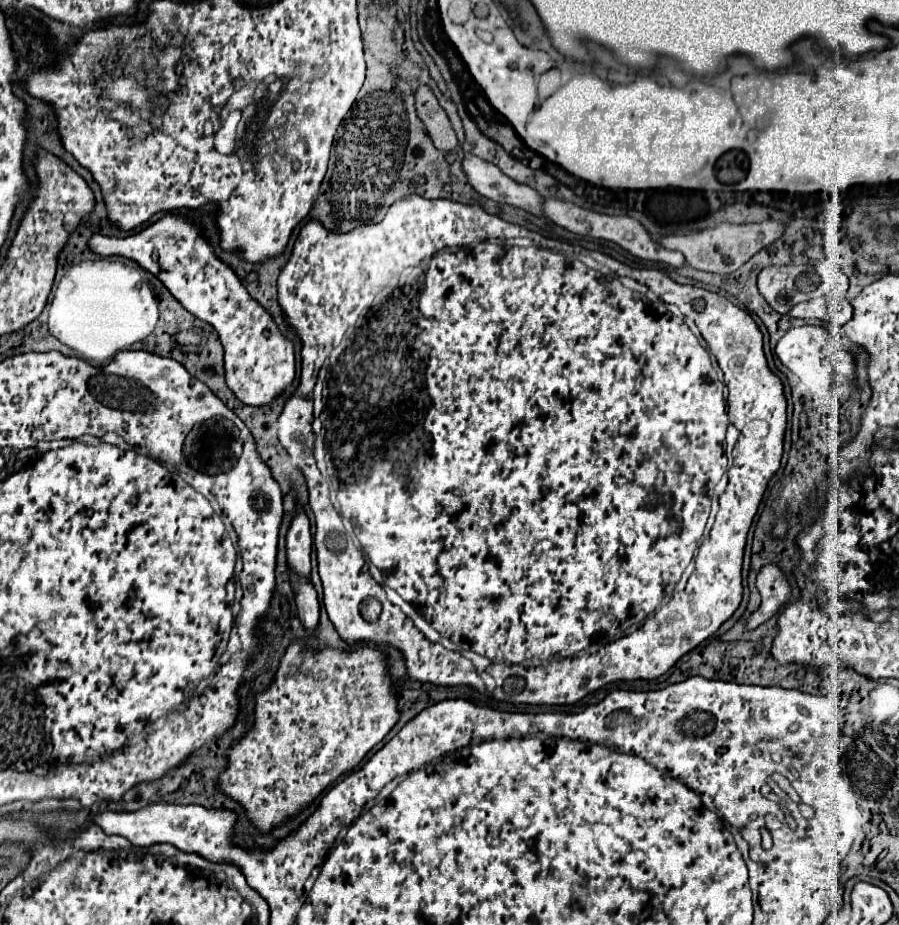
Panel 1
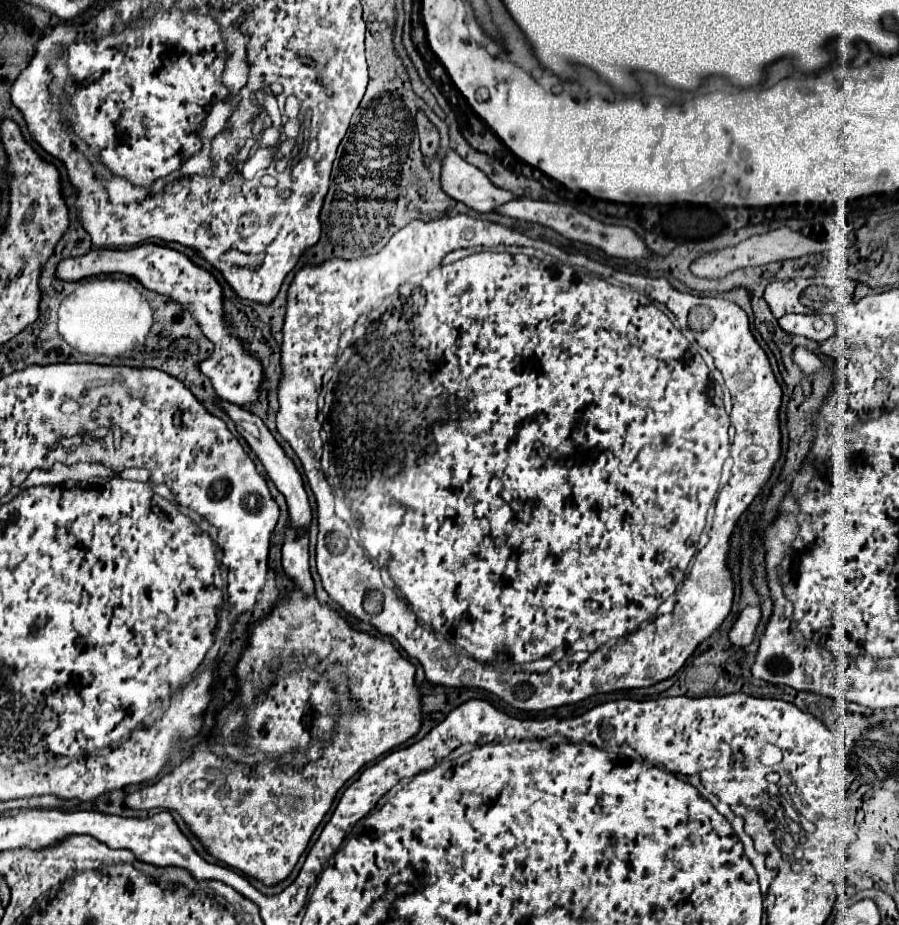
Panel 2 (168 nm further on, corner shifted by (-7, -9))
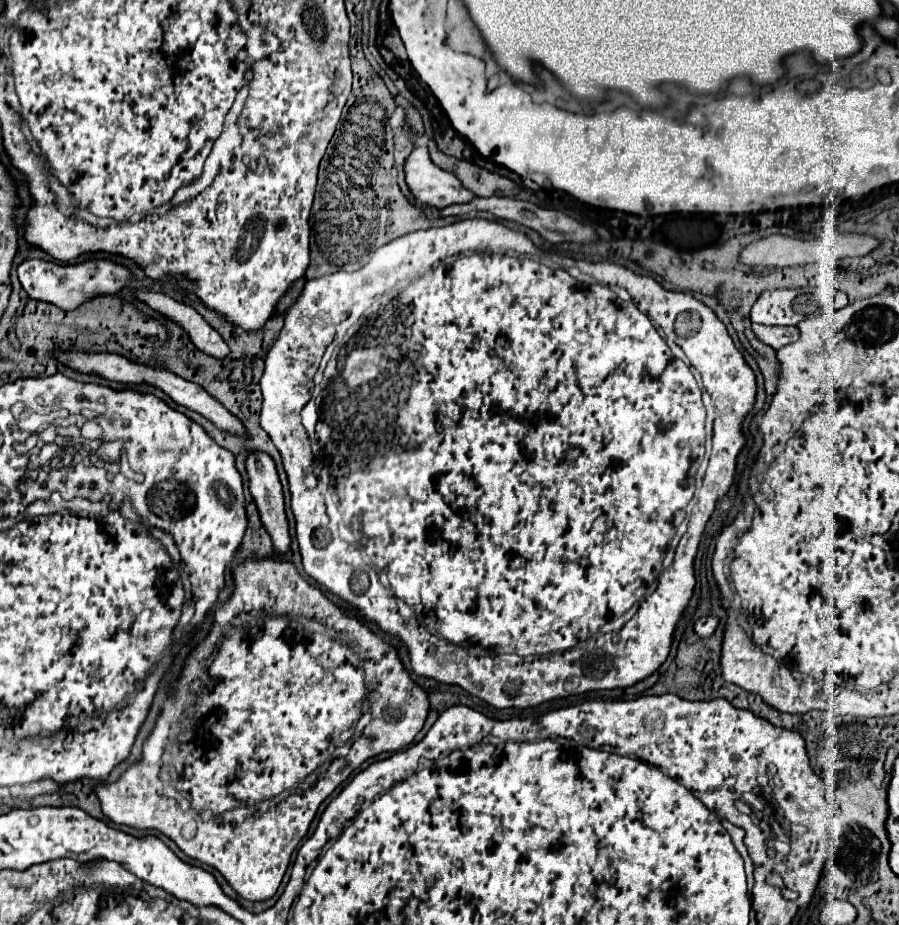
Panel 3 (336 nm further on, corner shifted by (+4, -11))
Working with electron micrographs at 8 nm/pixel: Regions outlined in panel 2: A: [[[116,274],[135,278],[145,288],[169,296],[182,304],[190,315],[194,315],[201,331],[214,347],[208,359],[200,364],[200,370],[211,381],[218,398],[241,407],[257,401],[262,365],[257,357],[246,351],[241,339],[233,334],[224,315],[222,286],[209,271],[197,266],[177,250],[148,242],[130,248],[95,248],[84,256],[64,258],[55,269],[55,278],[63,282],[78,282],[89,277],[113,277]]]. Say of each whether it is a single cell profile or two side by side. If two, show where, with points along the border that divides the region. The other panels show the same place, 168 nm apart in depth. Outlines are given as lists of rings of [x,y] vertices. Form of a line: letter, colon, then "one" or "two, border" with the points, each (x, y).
A: one

